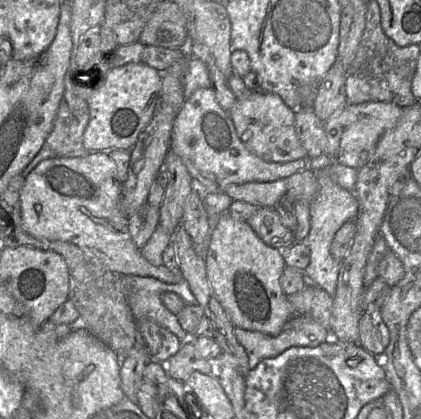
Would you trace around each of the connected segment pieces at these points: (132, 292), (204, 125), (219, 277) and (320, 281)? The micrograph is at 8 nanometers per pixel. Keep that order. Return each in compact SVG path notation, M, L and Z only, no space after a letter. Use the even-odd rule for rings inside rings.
M122 276L123 290L127 294L128 304L136 321L148 319L157 325L168 329L175 334L181 342L187 341L190 336L182 329L178 316L173 314L162 302L162 295L166 292L177 294L186 304L196 304L197 299L190 289L188 282L183 280L179 283L167 283L154 277Z
M211 87L195 90L184 101L173 122L169 151L182 159L191 177L203 184L207 193L224 193L231 185L287 179L308 167L307 159L272 162L251 153L239 139L229 113L219 105Z
M229 212L222 214L210 237L206 267L210 286L235 327L276 336L282 331L285 323L295 316L293 306L280 284L285 268L284 251L265 244L248 222L234 218Z
M325 170L317 171L316 175L319 190L315 199L310 204L311 228L309 235L305 239L305 242L310 248L310 261L303 272L307 286L323 289L333 297L341 262L333 258L330 251L331 243L335 233L345 222L356 219L359 204L354 192L346 190L333 181Z

